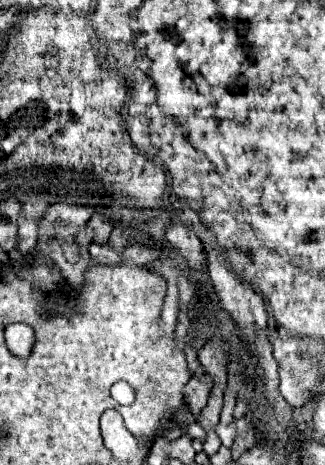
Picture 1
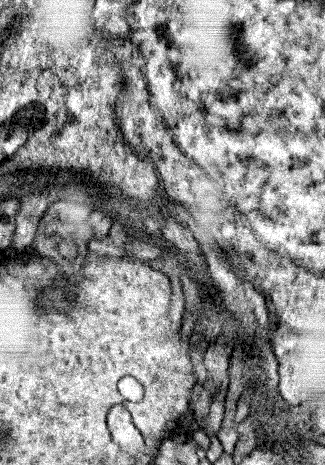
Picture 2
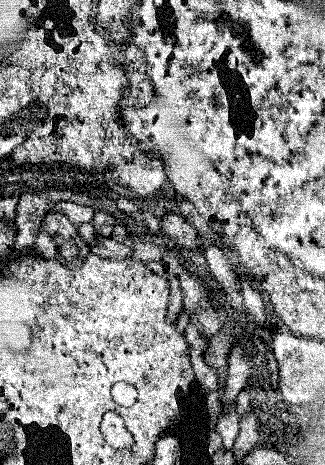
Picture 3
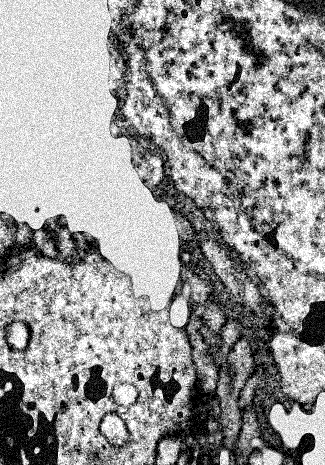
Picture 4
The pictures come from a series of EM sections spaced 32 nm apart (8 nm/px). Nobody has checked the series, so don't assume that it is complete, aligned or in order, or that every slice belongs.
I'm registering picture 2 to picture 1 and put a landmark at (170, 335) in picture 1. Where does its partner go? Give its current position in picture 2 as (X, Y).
(176, 335)

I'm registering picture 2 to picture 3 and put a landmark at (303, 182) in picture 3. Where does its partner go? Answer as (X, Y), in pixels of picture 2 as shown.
(304, 187)

